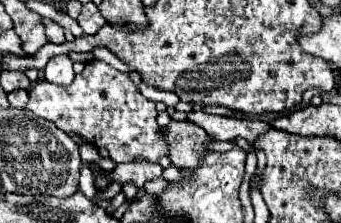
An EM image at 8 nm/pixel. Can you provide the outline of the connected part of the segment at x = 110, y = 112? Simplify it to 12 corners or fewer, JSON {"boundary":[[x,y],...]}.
{"boundary":[[104,61],[68,87],[36,81],[28,111],[106,147],[166,155],[156,103]]}

